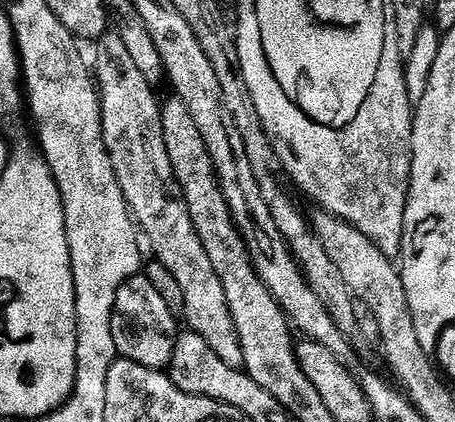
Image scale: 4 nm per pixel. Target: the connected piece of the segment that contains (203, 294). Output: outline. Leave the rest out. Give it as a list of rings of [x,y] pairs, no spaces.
[[[109,31],[105,37],[99,38],[96,49],[96,69],[94,65],[94,80],[98,86],[98,92],[100,94],[100,127],[102,129],[102,139],[104,140],[104,146],[108,152],[108,158],[114,169],[114,175],[118,179],[118,183],[122,187],[122,195],[126,199],[129,210],[134,218],[135,224],[138,226],[139,232],[152,244],[152,249],[156,252],[158,260],[164,264],[164,269],[170,276],[176,280],[176,285],[180,288],[180,297],[184,300],[184,317],[188,320],[187,328],[198,334],[204,342],[210,347],[210,351],[214,351],[214,355],[218,355],[218,359],[222,359],[222,363],[226,363],[232,369],[244,369],[242,345],[239,343],[238,331],[235,330],[234,319],[231,318],[230,307],[227,306],[226,291],[223,290],[222,283],[218,279],[218,275],[215,274],[214,266],[210,263],[210,256],[206,253],[206,249],[202,245],[202,239],[198,239],[198,231],[194,231],[194,223],[190,219],[190,211],[186,207],[184,198],[180,196],[180,184],[176,182],[176,176],[174,175],[174,167],[170,163],[170,155],[166,155],[166,139],[162,139],[162,121],[160,119],[160,110],[162,108],[161,102],[156,102],[156,93],[152,90],[152,85],[148,82],[146,74],[140,70],[140,65],[136,62],[134,54],[128,50],[128,45],[122,38],[116,34],[116,31]]]

